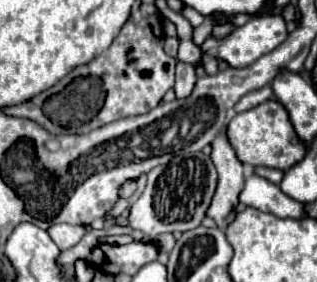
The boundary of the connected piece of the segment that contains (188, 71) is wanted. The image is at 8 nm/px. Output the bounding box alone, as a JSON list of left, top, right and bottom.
[175,62,197,98]

